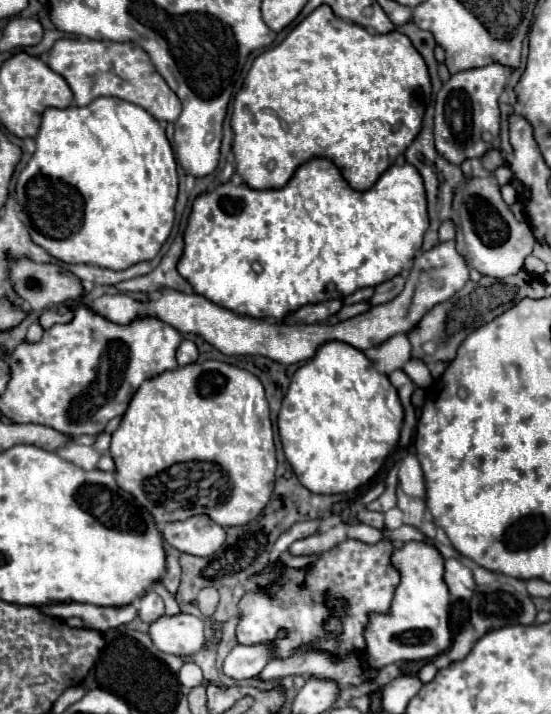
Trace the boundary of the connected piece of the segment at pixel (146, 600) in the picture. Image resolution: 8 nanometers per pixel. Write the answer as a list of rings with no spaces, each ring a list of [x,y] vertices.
[[[147,592],[141,600],[139,600],[139,618],[147,624],[155,622],[157,618],[161,618],[165,614],[165,604],[161,600],[159,594],[155,592]]]

